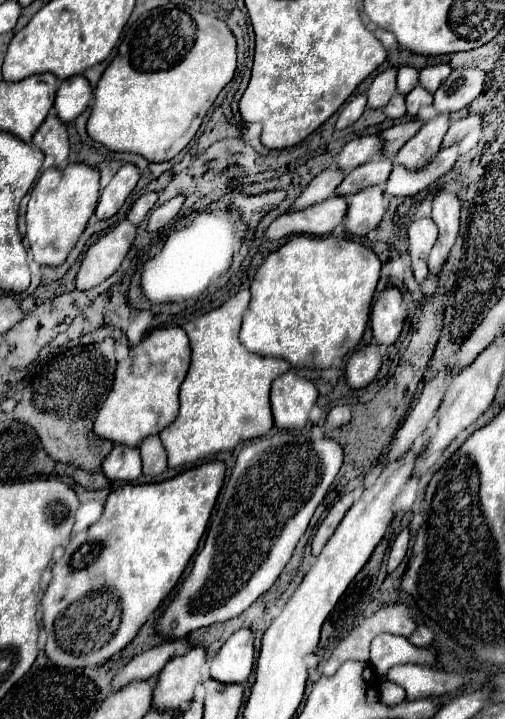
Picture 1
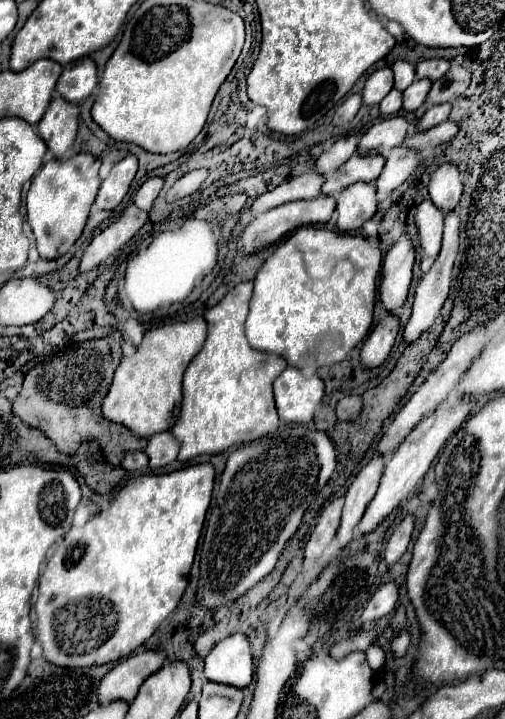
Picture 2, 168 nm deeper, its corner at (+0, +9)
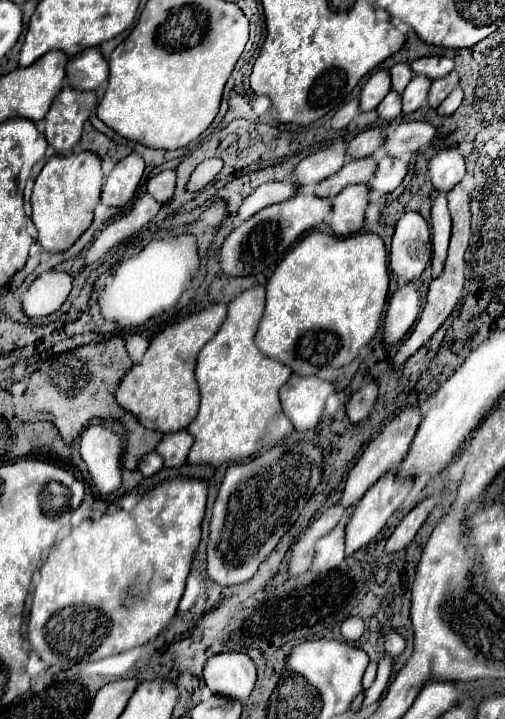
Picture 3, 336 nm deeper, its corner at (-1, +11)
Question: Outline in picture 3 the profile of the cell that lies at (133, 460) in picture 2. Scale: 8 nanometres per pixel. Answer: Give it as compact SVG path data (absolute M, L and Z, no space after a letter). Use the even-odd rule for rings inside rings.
M149 453L139 461L139 471L145 477L153 477L155 473L159 473L163 469L163 457L159 457L159 453Z

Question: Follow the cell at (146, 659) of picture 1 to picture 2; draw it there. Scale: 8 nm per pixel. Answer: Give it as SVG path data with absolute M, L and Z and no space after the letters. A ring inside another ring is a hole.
M142 651L120 661L100 681L100 689L98 689L100 703L108 703L116 699L132 701L142 681L154 671L158 671L158 667L162 667L164 661L166 661L164 651Z

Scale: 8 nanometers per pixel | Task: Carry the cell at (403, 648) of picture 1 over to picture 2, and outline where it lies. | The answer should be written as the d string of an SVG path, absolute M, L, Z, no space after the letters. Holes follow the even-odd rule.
M378 643L370 645L370 649L366 651L366 659L368 659L368 665L370 665L374 671L382 669L382 667L384 667L384 659L386 659L386 651L384 651L384 647L378 645Z

